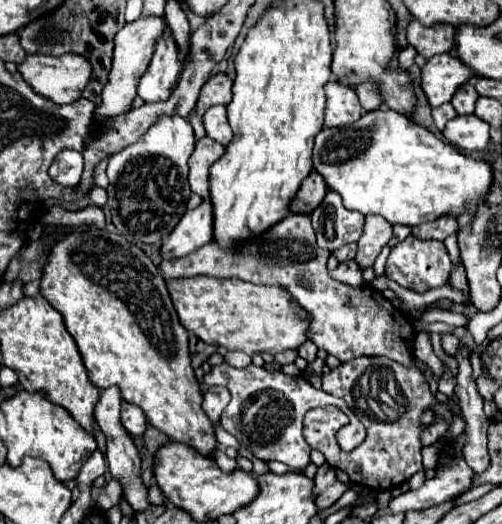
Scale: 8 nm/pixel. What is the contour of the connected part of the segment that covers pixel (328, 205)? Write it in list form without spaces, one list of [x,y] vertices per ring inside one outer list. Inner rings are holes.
[[[329,190],[325,200],[311,212],[317,246],[333,252],[349,242],[357,242],[363,232],[363,220],[363,214],[347,210],[341,196]]]

